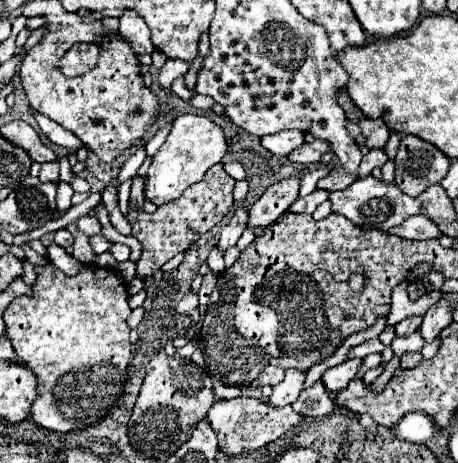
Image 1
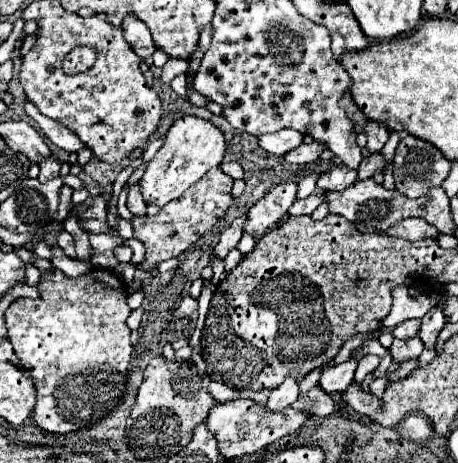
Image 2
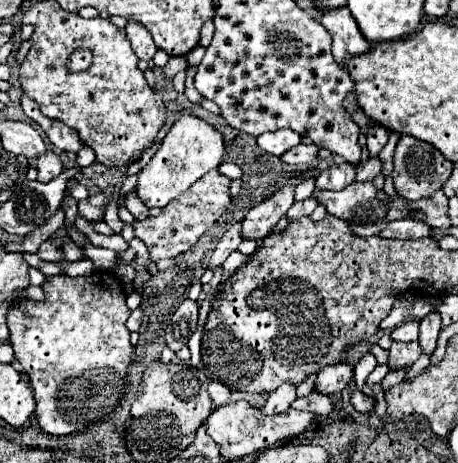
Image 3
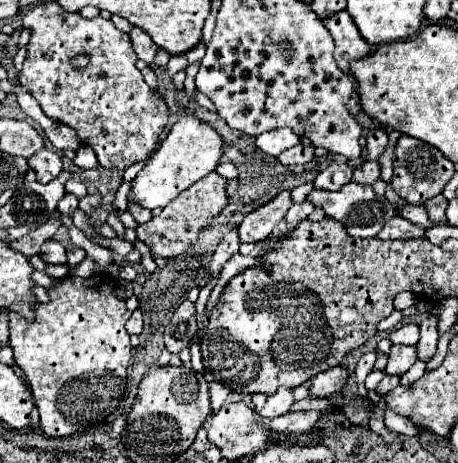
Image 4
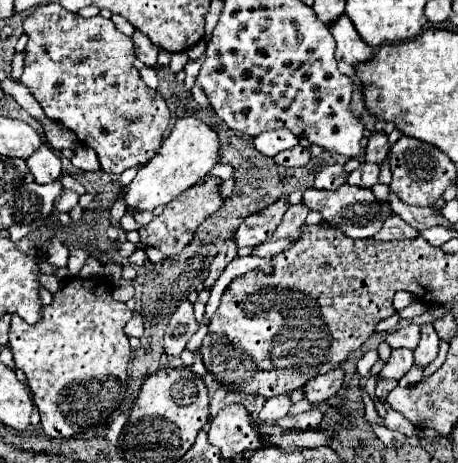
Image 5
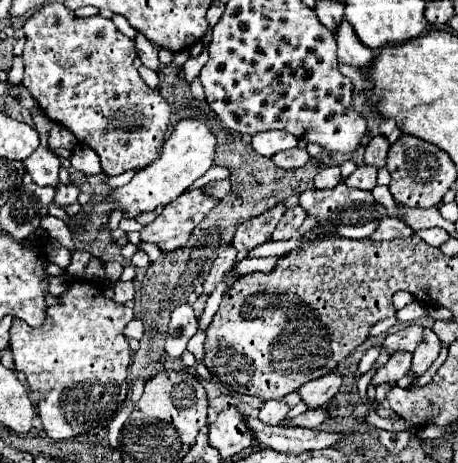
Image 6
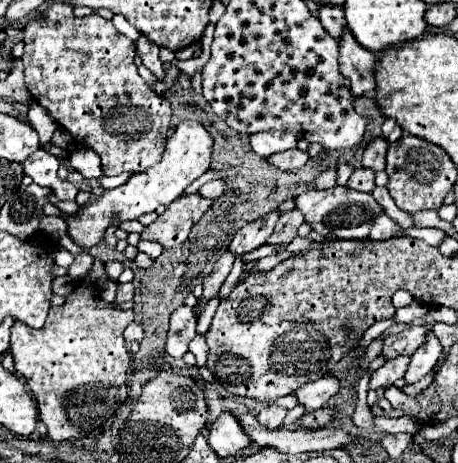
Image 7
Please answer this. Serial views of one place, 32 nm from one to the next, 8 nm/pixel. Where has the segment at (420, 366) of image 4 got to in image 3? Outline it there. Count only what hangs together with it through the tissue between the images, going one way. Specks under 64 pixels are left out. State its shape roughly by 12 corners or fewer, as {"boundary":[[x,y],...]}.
{"boundary":[[422,354],[406,374],[404,381],[418,376],[430,365],[432,354]]}

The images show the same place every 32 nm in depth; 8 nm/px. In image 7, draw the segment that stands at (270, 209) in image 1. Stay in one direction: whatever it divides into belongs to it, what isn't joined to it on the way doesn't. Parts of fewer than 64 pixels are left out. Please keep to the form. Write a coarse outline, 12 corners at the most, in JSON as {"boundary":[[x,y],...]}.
{"boundary":[[280,214],[244,226],[232,238],[232,254],[252,252],[266,244]]}

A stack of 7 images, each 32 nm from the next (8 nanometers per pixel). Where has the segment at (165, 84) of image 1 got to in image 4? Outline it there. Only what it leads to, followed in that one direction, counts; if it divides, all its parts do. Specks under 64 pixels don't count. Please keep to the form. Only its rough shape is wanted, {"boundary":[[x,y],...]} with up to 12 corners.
{"boundary":[[186,54],[170,58],[166,70],[170,76],[188,66]]}

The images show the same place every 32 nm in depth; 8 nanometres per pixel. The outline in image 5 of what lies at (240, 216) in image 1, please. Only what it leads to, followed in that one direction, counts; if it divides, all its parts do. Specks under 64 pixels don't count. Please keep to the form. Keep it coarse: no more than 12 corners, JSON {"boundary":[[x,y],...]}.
{"boundary":[[234,238],[210,264],[204,288],[214,288],[224,268],[236,258]]}

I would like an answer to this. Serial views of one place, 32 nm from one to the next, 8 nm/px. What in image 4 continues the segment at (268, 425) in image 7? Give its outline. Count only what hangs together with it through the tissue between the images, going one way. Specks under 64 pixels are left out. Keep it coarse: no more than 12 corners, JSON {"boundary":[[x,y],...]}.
{"boundary":[[280,388],[258,412],[262,418],[278,418],[290,412],[292,390]]}

